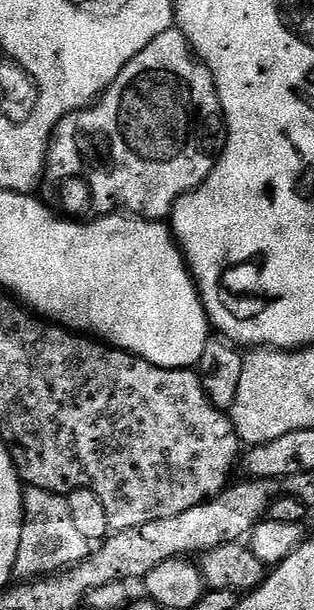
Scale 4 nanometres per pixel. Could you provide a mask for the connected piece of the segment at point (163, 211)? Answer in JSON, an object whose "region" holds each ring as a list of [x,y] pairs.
{"region":[[[175,26],[168,28],[166,34],[158,34],[158,38],[154,38],[154,42],[150,42],[150,46],[146,46],[146,50],[134,54],[134,58],[130,62],[126,62],[126,66],[118,74],[118,78],[114,78],[114,82],[100,95],[100,99],[96,103],[88,105],[83,112],[72,112],[66,117],[66,120],[67,123],[80,124],[80,128],[68,128],[64,133],[61,131],[55,137],[54,150],[48,153],[46,168],[50,176],[53,176],[56,180],[66,179],[71,174],[72,168],[76,172],[84,171],[84,184],[56,185],[45,183],[42,188],[42,193],[44,192],[42,200],[49,208],[53,210],[59,209],[68,218],[79,217],[79,212],[89,212],[87,215],[92,218],[124,213],[131,214],[141,220],[167,221],[171,217],[172,208],[178,202],[178,198],[182,198],[187,192],[193,192],[198,186],[202,186],[202,182],[206,182],[210,170],[214,170],[216,159],[219,158],[224,150],[226,139],[224,111],[220,105],[214,78],[210,74],[208,67],[192,51],[191,46],[188,44],[188,39]]]}

